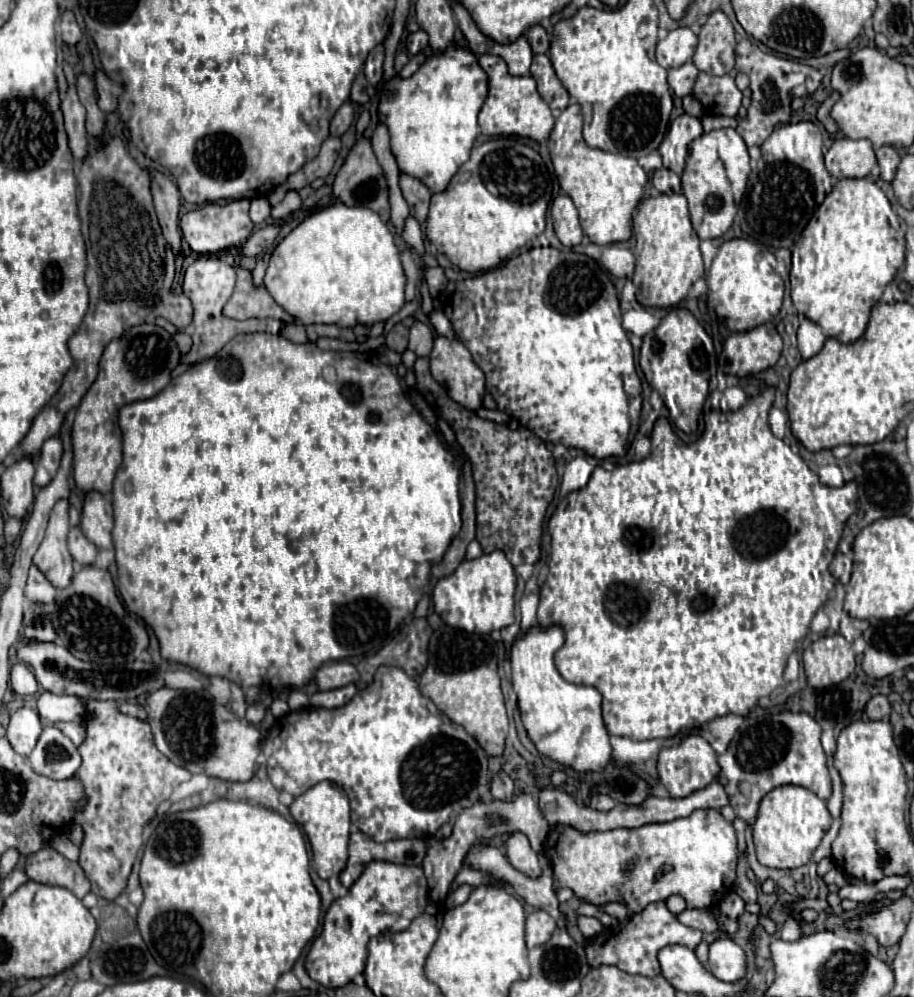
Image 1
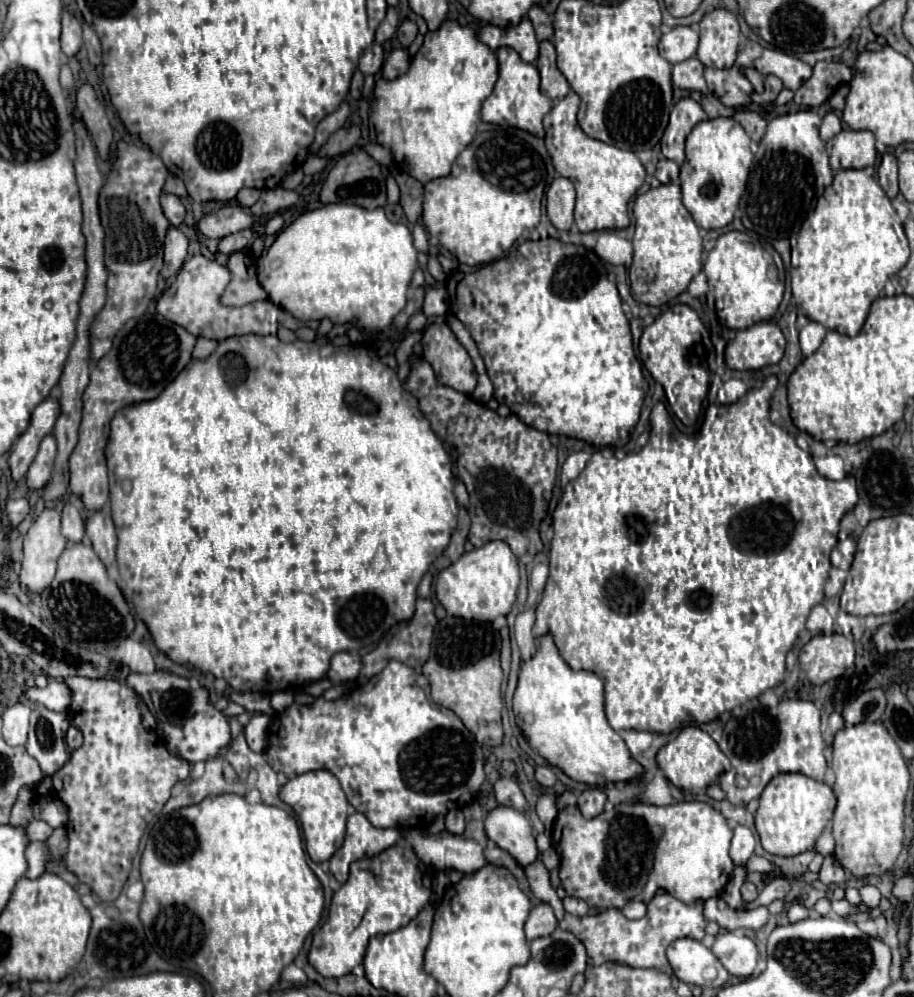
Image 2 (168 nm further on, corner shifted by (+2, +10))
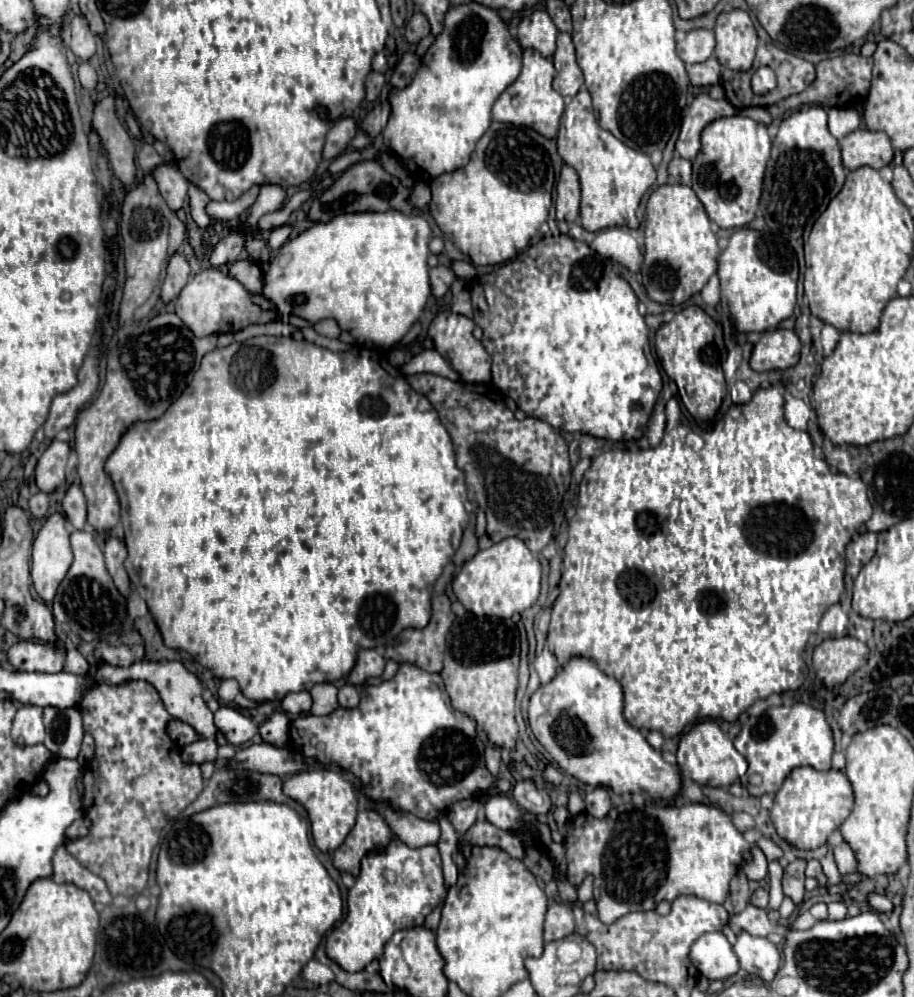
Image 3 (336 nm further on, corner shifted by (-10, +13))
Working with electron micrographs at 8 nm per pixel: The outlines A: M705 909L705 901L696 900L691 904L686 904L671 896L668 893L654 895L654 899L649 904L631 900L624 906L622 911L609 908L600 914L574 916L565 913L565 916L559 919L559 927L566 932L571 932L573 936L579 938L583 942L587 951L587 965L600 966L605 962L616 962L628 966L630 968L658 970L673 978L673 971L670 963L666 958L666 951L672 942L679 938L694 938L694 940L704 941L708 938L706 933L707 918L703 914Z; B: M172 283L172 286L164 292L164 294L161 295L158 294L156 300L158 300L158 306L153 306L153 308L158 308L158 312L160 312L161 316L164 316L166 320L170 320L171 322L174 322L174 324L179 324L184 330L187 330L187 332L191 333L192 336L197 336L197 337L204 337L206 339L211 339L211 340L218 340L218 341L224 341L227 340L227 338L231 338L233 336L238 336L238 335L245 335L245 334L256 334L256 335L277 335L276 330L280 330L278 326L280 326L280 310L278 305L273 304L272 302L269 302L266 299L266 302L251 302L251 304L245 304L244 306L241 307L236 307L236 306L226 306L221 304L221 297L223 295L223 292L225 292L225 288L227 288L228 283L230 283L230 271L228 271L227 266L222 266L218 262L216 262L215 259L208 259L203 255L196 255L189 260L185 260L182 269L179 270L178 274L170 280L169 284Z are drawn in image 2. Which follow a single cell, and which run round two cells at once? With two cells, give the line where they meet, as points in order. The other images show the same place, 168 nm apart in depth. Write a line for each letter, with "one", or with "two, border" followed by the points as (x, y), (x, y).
A: two, border (647, 905), (646, 913), (636, 919), (629, 918), (620, 911)
B: one

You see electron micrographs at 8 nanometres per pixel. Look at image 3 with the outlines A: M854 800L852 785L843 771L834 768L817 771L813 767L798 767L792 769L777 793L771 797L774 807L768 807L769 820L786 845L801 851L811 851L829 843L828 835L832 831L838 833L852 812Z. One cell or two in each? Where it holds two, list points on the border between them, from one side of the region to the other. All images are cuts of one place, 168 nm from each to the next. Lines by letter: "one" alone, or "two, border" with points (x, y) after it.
A: one

